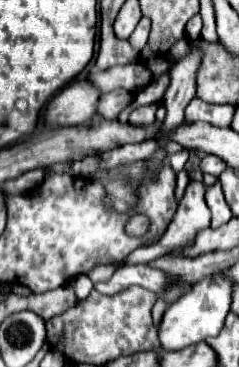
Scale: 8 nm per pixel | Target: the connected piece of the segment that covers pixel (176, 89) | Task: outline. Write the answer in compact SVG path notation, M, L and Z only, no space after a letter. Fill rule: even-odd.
M194 40L190 54L186 54L186 58L182 58L182 62L172 66L170 70L172 82L164 94L164 106L168 110L164 120L164 130L174 130L184 122L184 108L196 94L198 62L202 62L202 54L198 54L198 44Z

